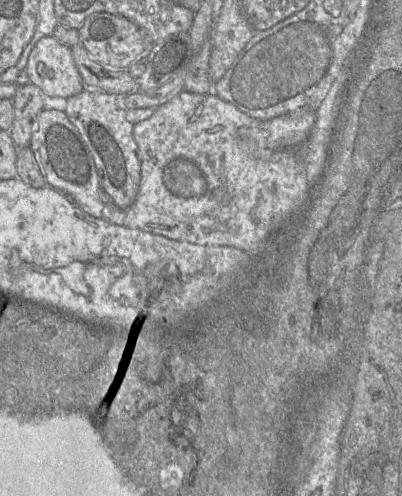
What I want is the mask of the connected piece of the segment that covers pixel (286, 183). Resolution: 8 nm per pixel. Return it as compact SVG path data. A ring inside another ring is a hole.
M182 91L175 97L173 97L168 103L159 106L156 108L156 111L154 114L145 120L142 120L136 124L134 124L133 128L133 137L135 139L135 142L138 146L139 149L139 160L141 164L141 178L140 178L140 185L139 185L139 191L137 194L137 197L135 199L135 202L128 208L120 208L118 207L109 197L108 195L104 192L104 208L103 208L103 216L102 218L107 220L110 223L124 226L127 228L136 228L140 229L146 232L150 232L153 234L161 235L169 239L173 240L180 240L180 241L186 241L190 242L193 244L199 244L199 245L213 245L213 246L230 246L234 248L238 248L249 255L256 256L257 254L262 253L268 246L271 238L273 235L281 229L281 227L290 219L292 219L293 216L295 216L300 208L303 207L303 205L308 201L310 195L312 194L312 187L314 184L309 184L307 180L307 175L306 175L306 165L304 162L304 143L302 145L299 145L297 147L292 147L292 148L285 148L285 149L280 149L276 151L271 151L267 148L264 147L259 147L258 144L253 140L253 138L246 138L246 127L249 127L250 125L253 124L253 121L265 121L261 119L256 119L253 118L244 112L240 111L238 108L236 108L233 104L221 100L215 93L210 93L206 95L202 94L196 94L196 93L190 93L188 91Z

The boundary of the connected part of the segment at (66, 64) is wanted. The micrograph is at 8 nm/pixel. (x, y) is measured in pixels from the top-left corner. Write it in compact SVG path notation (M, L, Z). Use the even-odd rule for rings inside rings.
M52 35L45 36L36 43L25 70L29 81L51 97L68 98L86 87L74 62L71 48Z

